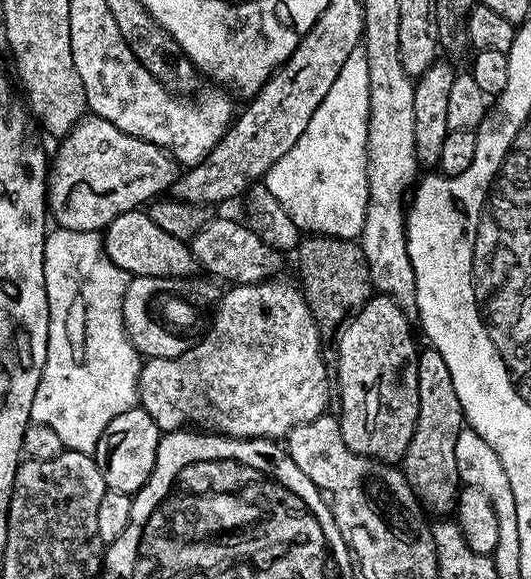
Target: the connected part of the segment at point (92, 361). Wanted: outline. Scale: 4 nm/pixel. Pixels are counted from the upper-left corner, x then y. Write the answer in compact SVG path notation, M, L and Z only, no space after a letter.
M56 226L48 230L45 241L45 293L49 301L49 341L47 342L47 356L45 365L41 373L41 381L37 385L37 393L33 397L31 406L31 422L49 425L57 437L61 437L64 448L69 451L80 451L86 455L94 456L95 447L101 441L109 421L121 413L125 413L131 407L136 406L139 401L139 368L141 366L141 356L135 350L135 346L129 341L127 330L123 324L123 302L125 301L125 289L129 282L127 272L122 271L107 256L107 250L103 247L103 236L98 231L74 231Z

